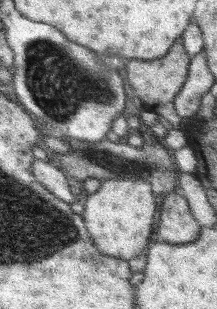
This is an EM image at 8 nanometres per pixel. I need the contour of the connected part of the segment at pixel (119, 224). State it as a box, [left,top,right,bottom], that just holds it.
[81,177,156,261]

